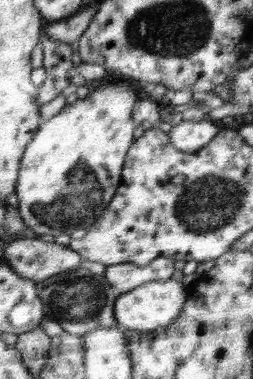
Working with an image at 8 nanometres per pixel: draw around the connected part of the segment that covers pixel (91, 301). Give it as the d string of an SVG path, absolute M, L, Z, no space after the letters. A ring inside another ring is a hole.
M84 260L76 269L60 275L58 281L42 288L41 300L45 301L47 319L60 323L65 333L79 336L99 327L117 326L113 316L117 289L106 281L102 269L102 265Z

